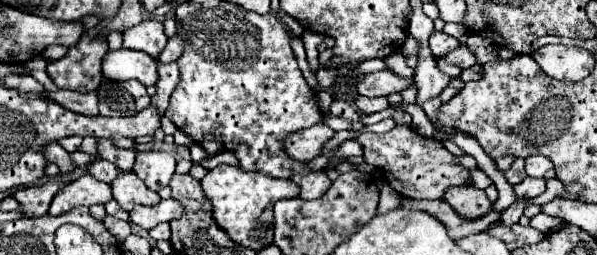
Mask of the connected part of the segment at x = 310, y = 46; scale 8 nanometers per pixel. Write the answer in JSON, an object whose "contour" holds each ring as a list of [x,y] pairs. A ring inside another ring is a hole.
{"contour":[[[304,31],[300,39],[304,41],[304,47],[306,47],[306,57],[310,65],[310,69],[312,69],[313,73],[316,73],[320,63],[319,60],[314,60],[314,55],[318,55],[316,47],[324,41],[324,37],[322,37],[322,35],[318,35],[318,33],[312,33],[312,31]]]}

